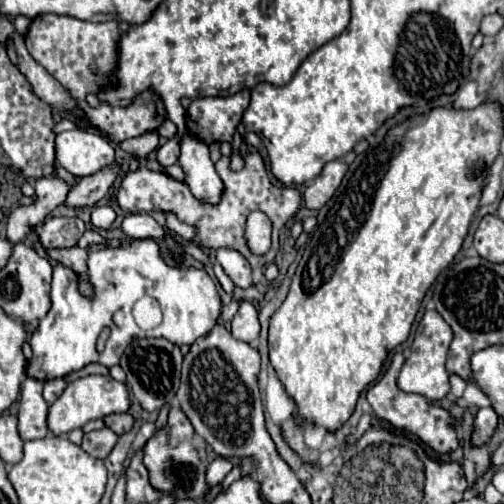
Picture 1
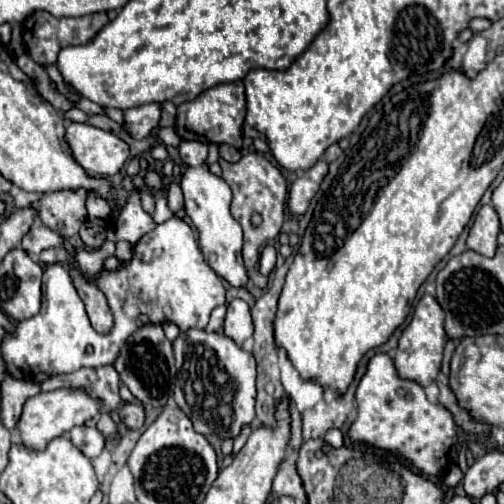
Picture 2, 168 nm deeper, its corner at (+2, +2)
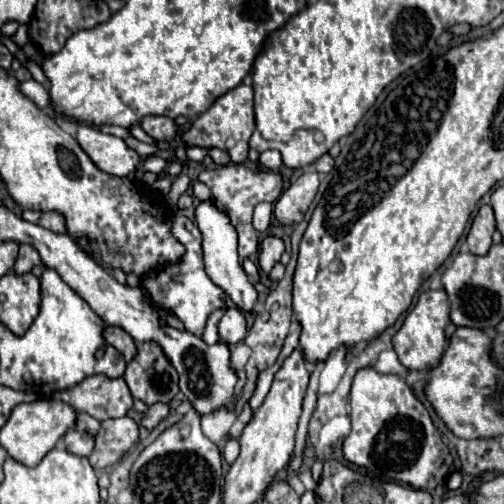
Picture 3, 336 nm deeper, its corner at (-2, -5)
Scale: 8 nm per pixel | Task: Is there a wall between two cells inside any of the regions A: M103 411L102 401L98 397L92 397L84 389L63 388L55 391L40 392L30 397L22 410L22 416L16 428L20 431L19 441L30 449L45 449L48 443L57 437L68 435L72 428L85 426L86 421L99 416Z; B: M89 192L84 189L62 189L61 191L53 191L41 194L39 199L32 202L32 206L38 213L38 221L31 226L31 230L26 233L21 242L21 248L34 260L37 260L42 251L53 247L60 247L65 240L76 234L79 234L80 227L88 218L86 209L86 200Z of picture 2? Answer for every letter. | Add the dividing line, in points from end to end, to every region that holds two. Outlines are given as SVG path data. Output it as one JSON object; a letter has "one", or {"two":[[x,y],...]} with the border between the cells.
{"A":"one","B":{"two":[[38,221],[56,230],[64,240]]}}

